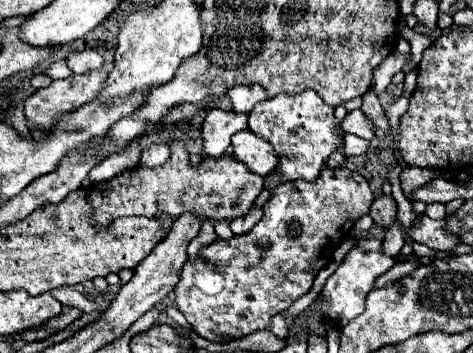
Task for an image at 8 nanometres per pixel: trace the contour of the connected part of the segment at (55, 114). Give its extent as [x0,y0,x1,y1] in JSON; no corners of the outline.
[25,68,107,130]

